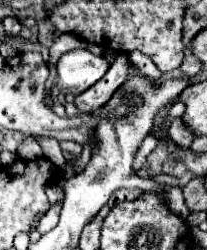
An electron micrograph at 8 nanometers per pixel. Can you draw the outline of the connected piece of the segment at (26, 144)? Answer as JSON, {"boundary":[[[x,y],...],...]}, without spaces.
{"boundary":[[[31,136],[19,144],[17,155],[25,160],[34,160],[43,157],[43,152],[39,143]]]}

